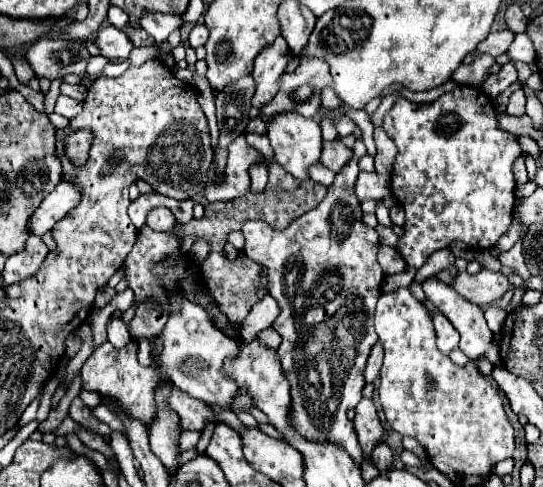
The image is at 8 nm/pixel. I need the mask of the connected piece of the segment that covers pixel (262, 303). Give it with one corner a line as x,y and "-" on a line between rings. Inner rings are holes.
265,295
263,299
259,299
253,309
249,311
247,319
241,323
241,337
243,341
253,341
263,329
269,329
273,325
273,321
279,315
279,305
271,295

